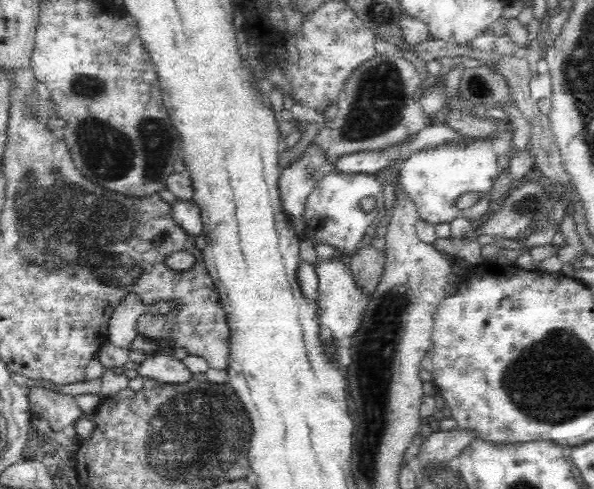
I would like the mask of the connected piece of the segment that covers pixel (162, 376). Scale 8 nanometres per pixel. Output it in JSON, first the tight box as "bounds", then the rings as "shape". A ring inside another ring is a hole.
{"bounds":[137,352,193,385],"shape":[[[155,352],[144,362],[143,365],[139,364],[137,366],[137,374],[143,378],[155,379],[163,385],[181,384],[191,379],[193,375],[187,366],[185,366],[185,361],[160,358]]]}

